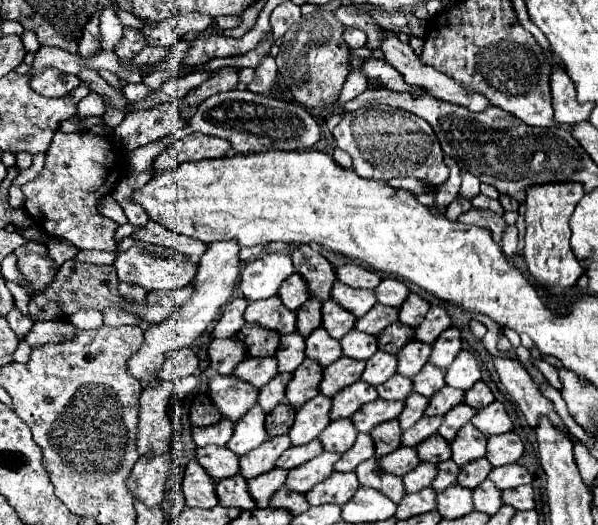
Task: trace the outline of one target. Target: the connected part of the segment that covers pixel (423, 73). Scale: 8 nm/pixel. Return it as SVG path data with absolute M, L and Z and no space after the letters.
M383 30L383 44L381 44L381 50L385 54L385 60L395 66L403 78L407 80L407 84L415 84L415 86L421 86L425 88L431 96L439 98L439 100L445 100L445 102L453 102L453 104L459 104L459 106L465 106L465 108L471 108L473 112L481 112L489 106L489 100L483 96L483 94L477 94L477 92L469 92L465 90L461 84L457 84L455 80L451 80L449 76L445 76L443 72L437 72L435 68L427 66L427 64L421 64L419 58L415 56L413 48L409 44L403 44L397 36L393 36L393 32L389 30Z

